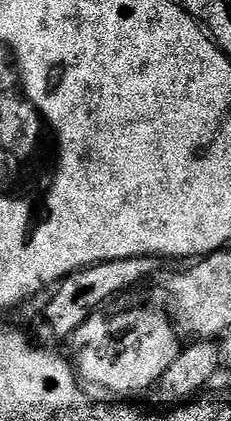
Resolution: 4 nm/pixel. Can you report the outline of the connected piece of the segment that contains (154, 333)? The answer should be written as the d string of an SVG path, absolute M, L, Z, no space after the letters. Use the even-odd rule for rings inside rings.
M144 301L116 304L109 304L103 311L91 313L86 323L82 323L70 338L70 345L77 349L74 368L79 380L89 390L105 389L120 397L116 399L132 399L135 393L144 393L148 388L151 390L159 386L170 363L178 359L182 341L172 318L159 304L147 305ZM112 323L121 323L128 329L112 327Z

